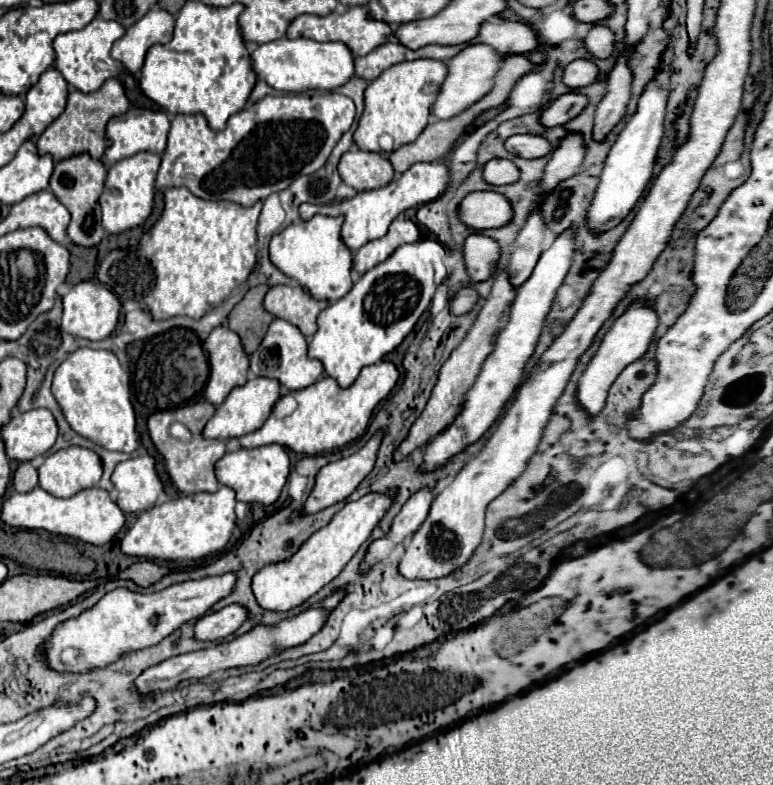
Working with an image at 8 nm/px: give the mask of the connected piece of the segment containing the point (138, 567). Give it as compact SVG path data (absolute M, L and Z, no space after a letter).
M138 561L126 569L126 579L132 579L140 587L150 587L160 581L168 571L168 567L160 567L152 561Z

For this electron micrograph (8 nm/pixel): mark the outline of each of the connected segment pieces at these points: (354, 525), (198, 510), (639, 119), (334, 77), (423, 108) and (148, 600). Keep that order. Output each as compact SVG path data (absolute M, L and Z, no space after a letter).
M370 493L360 497L354 503L346 503L332 517L332 521L320 531L312 533L312 537L308 537L292 557L278 563L264 565L252 577L252 585L250 585L258 605L266 611L286 613L302 605L304 601L308 601L312 595L316 595L344 569L344 565L352 559L352 555L360 549L360 545L370 537L372 529L376 527L384 511L390 507L390 503L392 501L386 495L378 495L378 493Z
M220 487L216 493L192 493L156 505L142 513L122 539L126 555L144 559L200 559L224 549L236 523L236 493Z
M666 51L662 65L660 65L660 73L646 85L646 89L638 101L638 111L630 117L624 131L618 135L616 143L612 145L612 149L608 153L606 165L600 175L600 183L596 187L594 199L586 213L586 227L594 235L610 231L618 223L622 223L626 219L626 215L634 209L634 205L638 203L642 193L646 191L648 181L652 179L658 145L664 135L662 123L664 123L664 115L666 115L670 61L672 61L672 51Z
M306 37L298 39L276 39L270 43L262 43L252 51L252 67L254 71L266 79L266 83L284 93L302 93L310 89L332 91L348 83L354 73L354 55L348 45L340 41L312 41Z
M416 59L392 65L378 79L370 81L364 93L366 109L358 121L358 129L354 131L354 141L364 151L380 151L378 139L382 133L388 133L394 139L394 147L416 141L416 137L428 125L432 101L436 101L436 93L444 83L448 69L442 61L434 59Z
M232 573L222 577L206 577L166 587L156 593L134 593L130 589L114 589L106 593L94 607L82 611L78 617L60 623L52 635L40 645L48 669L56 673L88 673L116 663L126 653L146 649L160 643L182 623L202 617L218 599L234 589L236 577Z

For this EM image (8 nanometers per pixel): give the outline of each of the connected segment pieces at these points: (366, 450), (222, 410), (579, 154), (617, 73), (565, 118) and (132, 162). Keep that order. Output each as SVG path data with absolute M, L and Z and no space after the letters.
M376 433L358 453L324 465L316 475L312 497L306 499L302 513L318 513L338 501L344 501L360 481L372 471L382 433Z
M256 377L246 381L242 387L234 387L226 397L226 401L216 409L214 417L206 423L204 437L230 439L230 437L242 437L260 429L260 425L264 425L264 421L272 413L274 403L280 399L280 395L282 395L280 381L268 379L268 377Z
M576 133L566 135L560 141L560 147L552 153L552 157L550 157L550 161L544 169L544 179L542 179L540 193L552 191L552 189L556 189L558 181L576 175L580 171L582 157L584 157L582 137L576 135Z
M618 57L614 69L608 75L608 91L604 99L598 103L596 115L594 115L594 129L592 129L592 139L602 143L606 135L620 123L628 99L630 99L630 69L626 67L626 59Z
M568 91L566 95L560 95L556 101L552 101L540 121L546 125L546 127L556 127L556 125L564 125L568 123L570 119L574 119L576 115L580 115L580 111L588 105L588 97L582 95L582 93L576 93L576 91Z
M138 153L126 157L108 169L106 191L100 197L102 205L102 225L106 233L122 233L126 229L142 225L154 207L154 181L160 167L160 155L156 153Z

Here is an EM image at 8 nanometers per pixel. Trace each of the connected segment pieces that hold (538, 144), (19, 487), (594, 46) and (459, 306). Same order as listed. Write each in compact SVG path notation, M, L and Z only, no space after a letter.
M512 135L506 141L506 149L524 159L538 159L552 151L550 143L540 135Z
M20 463L12 483L18 493L28 493L38 485L38 471L32 467L32 463Z
M594 25L592 31L588 33L588 37L584 39L584 45L594 57L608 59L608 57L612 57L614 47L616 47L614 31L610 31L608 27L602 27L602 25Z
M462 287L454 297L452 297L452 303L450 303L450 311L454 315L466 315L468 311L472 311L472 307L478 303L478 293L474 287Z

